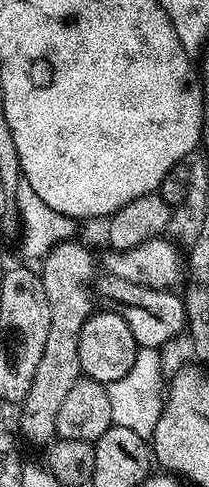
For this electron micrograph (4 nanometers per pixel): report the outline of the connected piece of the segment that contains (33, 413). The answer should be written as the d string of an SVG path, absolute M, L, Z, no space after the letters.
M72 239L58 241L47 252L46 257L42 258L41 265L45 299L49 299L49 336L45 338L45 351L41 351L33 383L29 383L29 395L25 395L25 399L18 406L18 436L23 436L31 445L46 447L57 437L57 411L61 411L65 395L69 395L73 383L77 383L81 376L77 359L77 339L81 327L93 312L93 293L89 286L97 273L97 261L96 258L95 261L91 258L90 251L79 239Z

